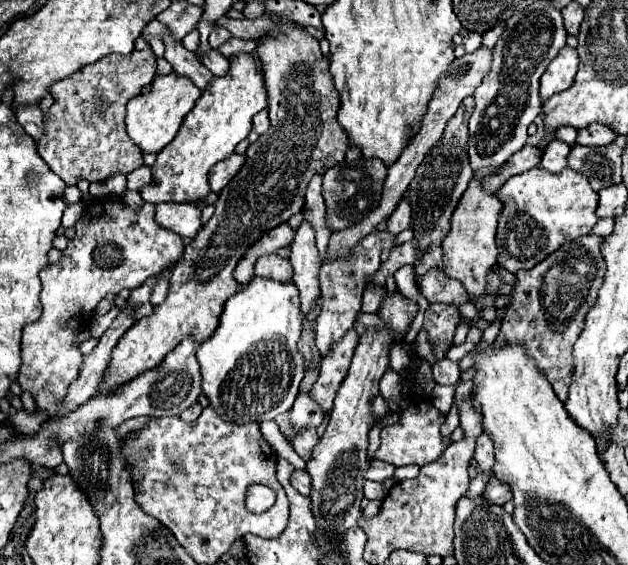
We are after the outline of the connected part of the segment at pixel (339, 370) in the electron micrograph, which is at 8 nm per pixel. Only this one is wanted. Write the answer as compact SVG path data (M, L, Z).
M347 331L343 335L341 343L333 345L333 351L321 359L321 369L319 369L319 379L313 383L309 397L321 405L321 409L331 415L333 409L333 399L349 371L349 361L353 357L353 351L357 347L357 331Z

